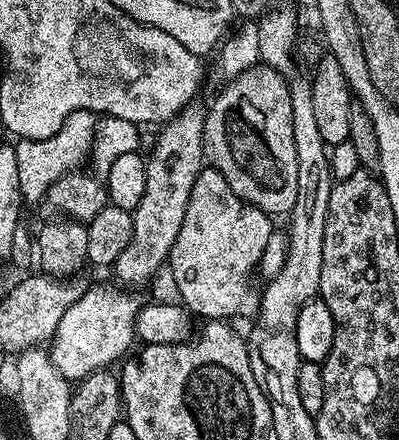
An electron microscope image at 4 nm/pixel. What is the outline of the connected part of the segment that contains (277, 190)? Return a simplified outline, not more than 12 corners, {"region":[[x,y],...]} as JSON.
{"region":[[285,73],[231,77],[204,155],[273,218],[298,198]]}

